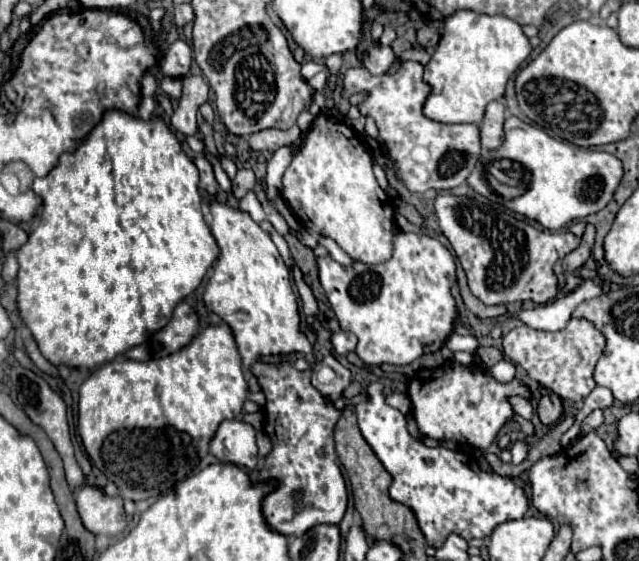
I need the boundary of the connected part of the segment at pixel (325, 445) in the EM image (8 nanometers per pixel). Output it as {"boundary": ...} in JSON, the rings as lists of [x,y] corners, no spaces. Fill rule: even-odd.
{"boundary":[[[258,360],[250,367],[266,395],[266,415],[272,419],[268,437],[272,451],[260,471],[260,479],[276,479],[278,487],[264,499],[264,515],[268,525],[284,533],[304,535],[316,523],[340,523],[348,506],[348,491],[334,455],[332,431],[340,419],[340,411],[330,399],[322,397],[310,383],[310,371],[298,371],[290,363],[262,363]],[[326,487],[326,491],[322,489]]]}

